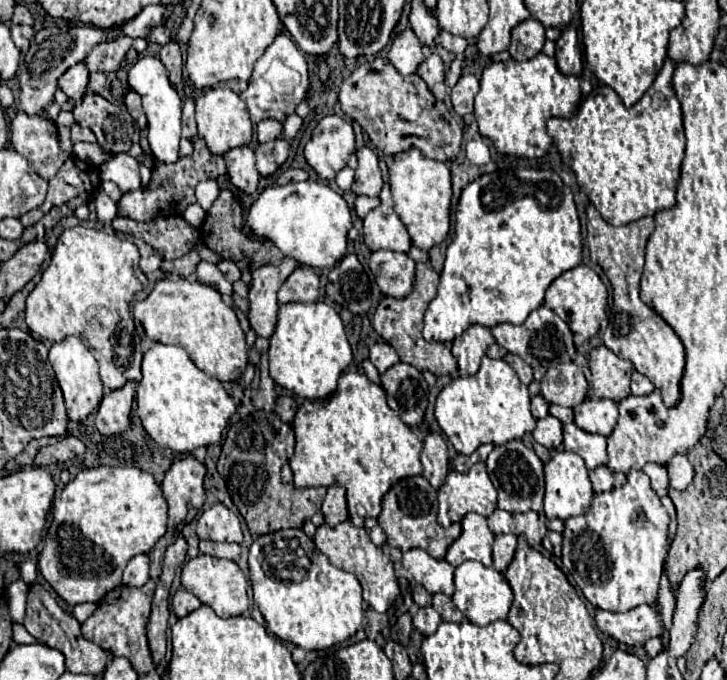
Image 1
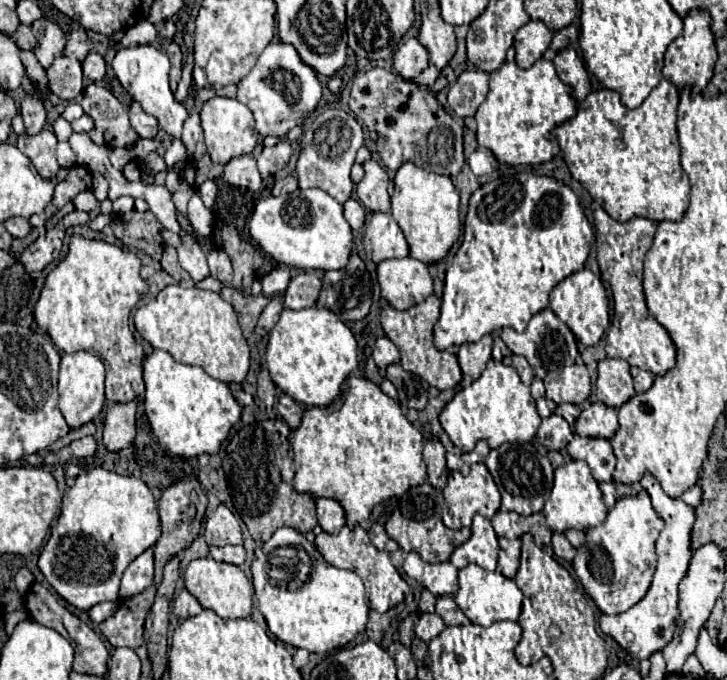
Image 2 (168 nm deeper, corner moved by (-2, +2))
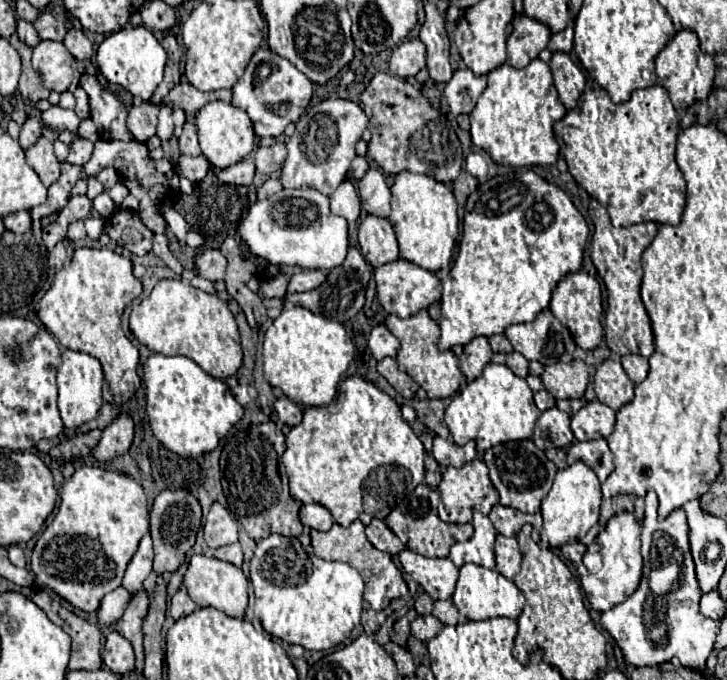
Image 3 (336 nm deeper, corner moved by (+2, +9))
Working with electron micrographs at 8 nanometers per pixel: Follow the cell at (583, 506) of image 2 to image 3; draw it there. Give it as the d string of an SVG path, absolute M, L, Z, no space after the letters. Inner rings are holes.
M576 462L568 468L560 470L554 478L552 490L542 500L541 545L543 547L560 548L562 544L578 542L592 526L598 524L600 500L602 500L600 480L584 462Z

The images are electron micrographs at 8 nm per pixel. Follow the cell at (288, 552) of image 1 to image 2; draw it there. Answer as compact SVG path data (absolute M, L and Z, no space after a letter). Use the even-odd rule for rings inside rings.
M282 527L266 543L262 543L256 549L254 561L252 561L252 577L254 577L258 609L264 615L270 633L282 643L312 651L312 653L324 653L324 651L334 651L338 647L348 645L366 627L370 605L366 599L362 579L354 571L336 569L328 565L320 557L320 553L308 543L308 539L296 529Z

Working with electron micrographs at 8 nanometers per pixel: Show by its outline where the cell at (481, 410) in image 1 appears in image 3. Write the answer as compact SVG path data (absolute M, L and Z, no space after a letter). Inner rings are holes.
M488 364L482 376L462 388L446 408L446 424L454 442L464 446L468 440L476 440L478 454L484 454L496 444L532 438L536 420L540 418L540 410L536 408L532 396L534 392L528 388L526 380L512 376L508 366Z

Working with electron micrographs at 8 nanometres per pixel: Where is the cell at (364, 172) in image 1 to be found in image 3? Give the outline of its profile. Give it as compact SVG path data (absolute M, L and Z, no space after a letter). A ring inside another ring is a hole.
M370 168L366 176L358 182L358 194L362 208L372 216L390 216L390 188L380 170Z

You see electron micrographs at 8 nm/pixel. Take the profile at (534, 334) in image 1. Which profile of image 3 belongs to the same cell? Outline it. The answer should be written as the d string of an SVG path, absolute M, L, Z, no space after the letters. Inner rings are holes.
M550 310L540 312L532 322L508 326L504 334L516 352L544 366L570 362L576 348L568 328L564 328Z

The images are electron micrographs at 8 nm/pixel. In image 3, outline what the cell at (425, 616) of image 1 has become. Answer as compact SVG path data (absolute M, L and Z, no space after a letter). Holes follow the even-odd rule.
M432 614L428 616L418 616L414 622L412 622L412 636L422 640L422 642L428 642L430 638L434 638L438 632L442 630L442 622L438 618L434 618Z

